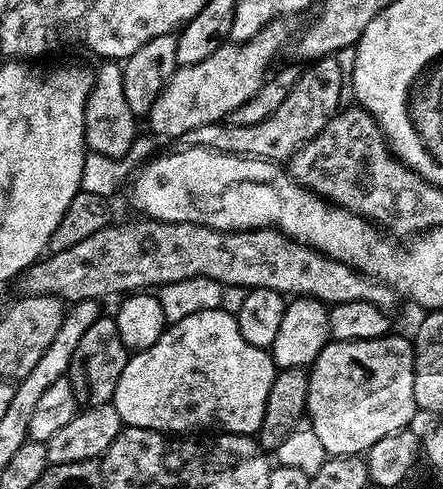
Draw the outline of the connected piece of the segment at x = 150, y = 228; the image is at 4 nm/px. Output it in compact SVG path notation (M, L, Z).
M137 220L141 222L125 222L122 226L110 224L103 227L99 232L95 232L95 236L87 236L87 240L82 240L81 243L75 244L75 248L67 248L58 254L49 254L42 256L29 267L28 270L22 270L19 277L16 279L17 294L29 296L47 296L48 294L55 294L58 298L64 300L66 303L72 304L75 302L82 302L83 300L106 300L112 294L116 296L128 296L134 292L144 291L146 288L158 288L171 284L173 281L191 280L192 277L207 277L213 281L219 281L223 285L244 287L246 291L251 290L274 290L286 296L300 296L302 298L317 298L320 302L326 304L336 304L339 302L350 302L351 300L367 300L371 304L375 304L380 310L389 312L392 311L392 306L399 302L399 295L397 291L391 289L390 286L384 286L383 283L377 281L376 278L368 278L366 274L360 274L358 270L348 266L345 262L340 262L334 258L329 258L325 254L320 254L318 250L312 250L309 246L299 244L295 240L291 240L282 234L279 230L212 230L206 226L196 226L190 222L154 222L152 220Z

